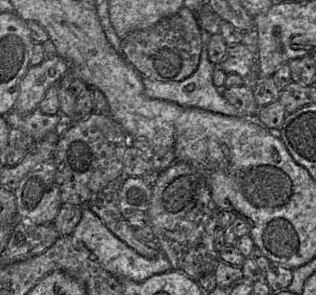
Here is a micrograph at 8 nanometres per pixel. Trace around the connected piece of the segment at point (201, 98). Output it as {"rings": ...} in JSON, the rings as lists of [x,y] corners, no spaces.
{"rings":[[[201,30],[202,48],[200,61],[195,72],[188,78],[180,82],[158,82],[152,81],[148,78],[142,78],[145,94],[151,99],[165,100],[176,103],[183,107],[200,108],[209,112],[222,114],[231,117],[242,117],[243,115],[232,106],[222,96],[220,89],[217,89],[213,84],[213,72],[215,66],[209,61],[208,58],[208,43],[211,34],[205,30]]]}

